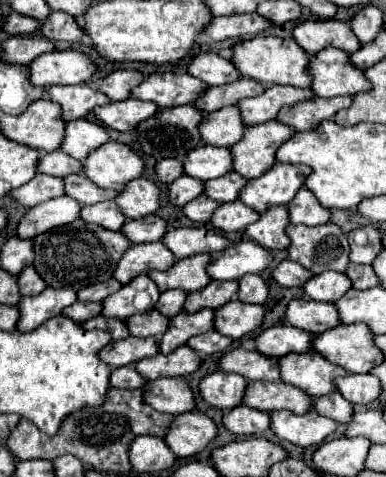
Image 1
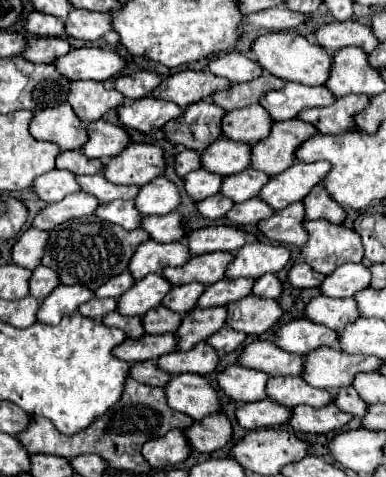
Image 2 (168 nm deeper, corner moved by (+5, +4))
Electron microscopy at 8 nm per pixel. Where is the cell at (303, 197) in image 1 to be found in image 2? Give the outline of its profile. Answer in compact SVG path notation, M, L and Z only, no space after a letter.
M316 185L312 193L304 199L306 217L308 219L326 219L330 223L344 223L346 211L340 207L324 189L324 185Z

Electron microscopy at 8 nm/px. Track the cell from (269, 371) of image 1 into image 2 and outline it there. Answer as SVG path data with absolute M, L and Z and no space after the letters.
M252 341L244 347L240 365L260 369L268 375L302 375L304 357L288 353L272 341Z

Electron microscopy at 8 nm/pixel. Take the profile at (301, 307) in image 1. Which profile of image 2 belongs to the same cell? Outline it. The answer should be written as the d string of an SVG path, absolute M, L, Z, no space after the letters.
M326 295L314 297L306 307L306 319L326 325L334 331L340 331L340 327L346 327L352 323L352 319L358 319L358 309L354 299L332 299Z

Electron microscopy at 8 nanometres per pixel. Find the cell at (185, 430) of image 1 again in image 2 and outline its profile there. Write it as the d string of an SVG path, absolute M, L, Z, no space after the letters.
M224 413L210 415L190 425L186 429L186 437L192 443L194 451L212 453L216 449L222 449L232 439L232 425Z

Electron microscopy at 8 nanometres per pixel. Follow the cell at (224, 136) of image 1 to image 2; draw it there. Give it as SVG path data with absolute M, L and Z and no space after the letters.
M250 105L244 109L228 111L222 121L222 131L226 137L244 143L258 143L270 135L274 119L262 105Z

